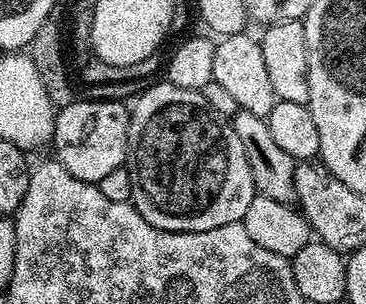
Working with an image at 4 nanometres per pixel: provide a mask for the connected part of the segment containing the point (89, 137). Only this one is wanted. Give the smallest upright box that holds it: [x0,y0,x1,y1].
[51,99,130,183]

